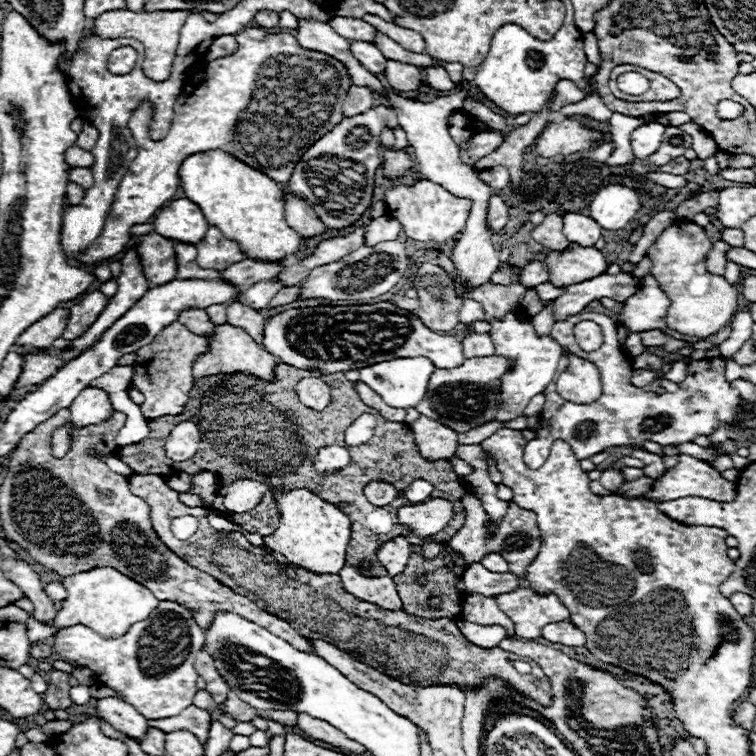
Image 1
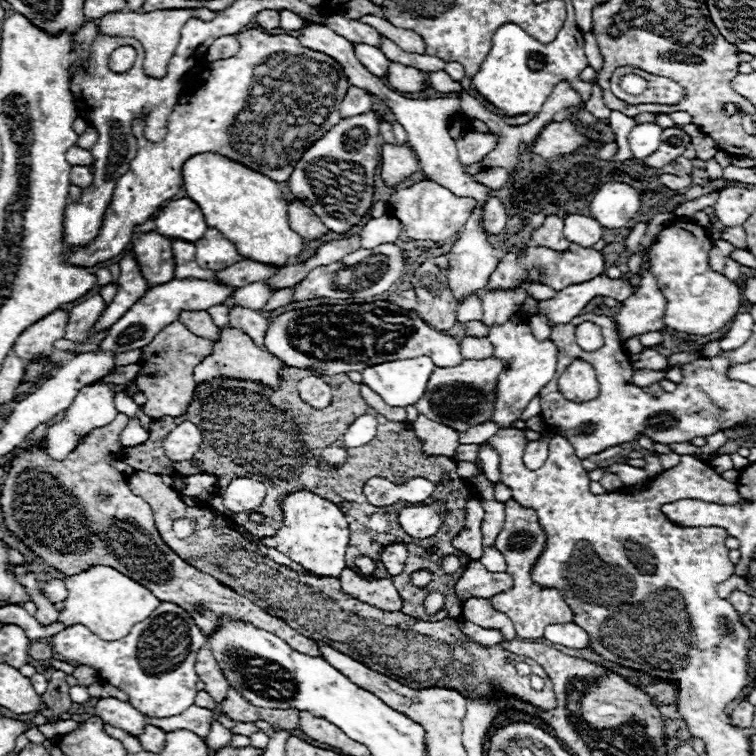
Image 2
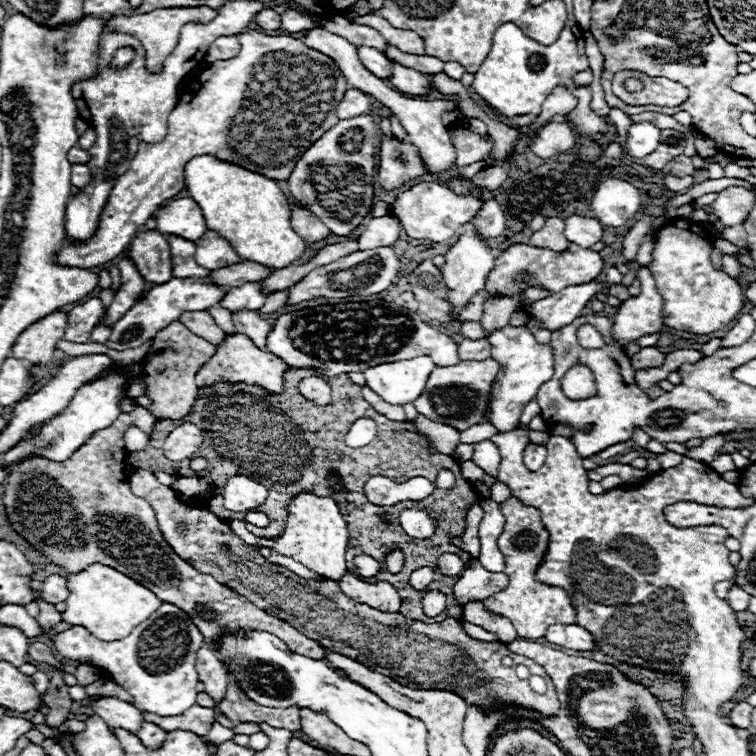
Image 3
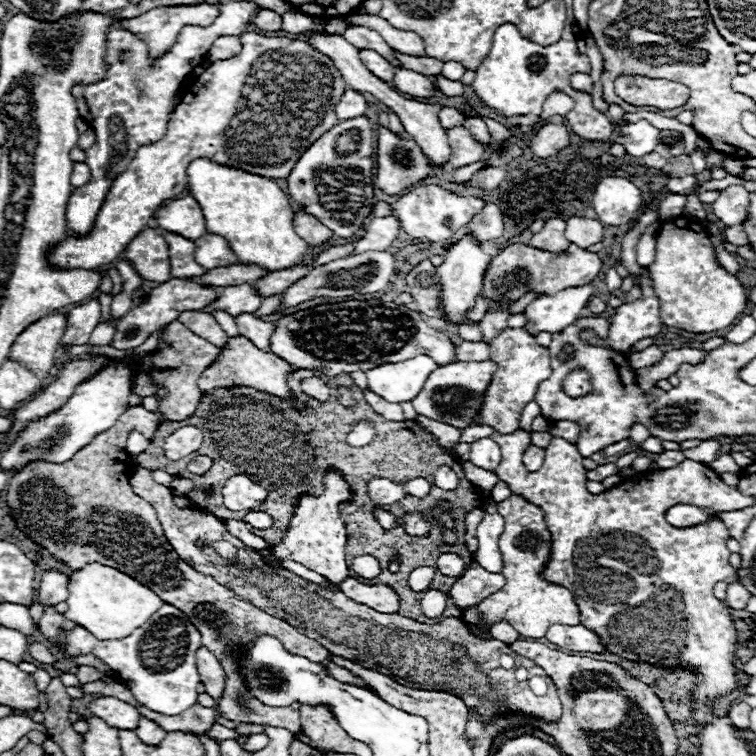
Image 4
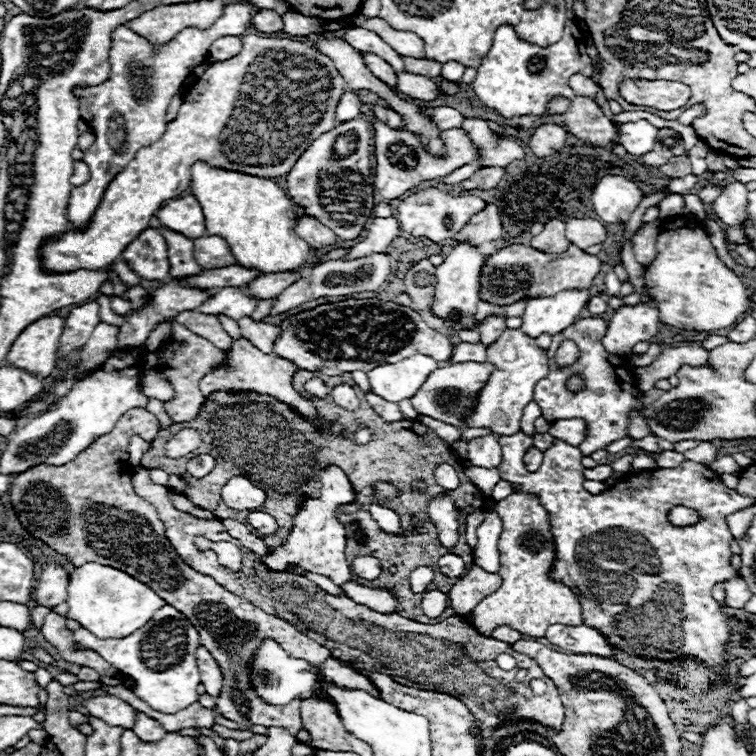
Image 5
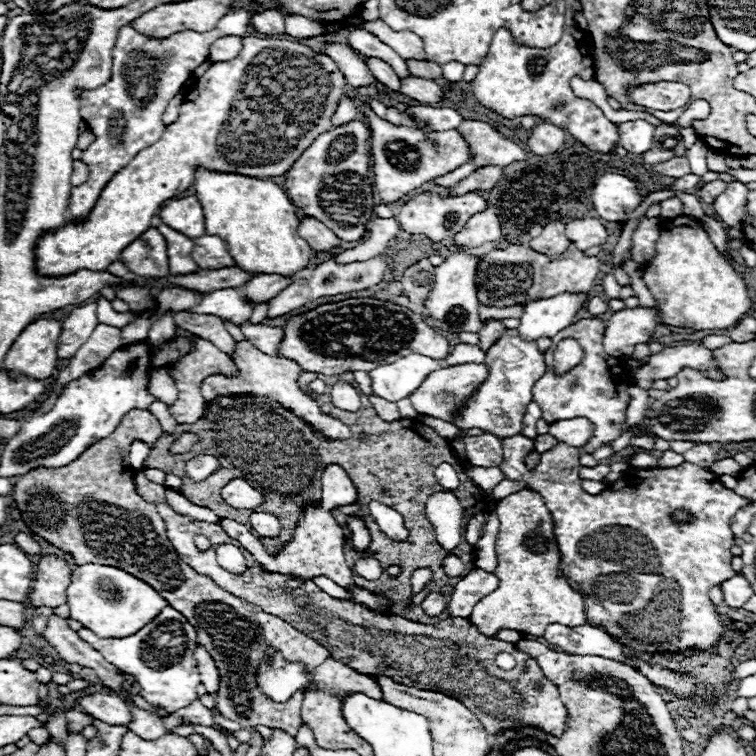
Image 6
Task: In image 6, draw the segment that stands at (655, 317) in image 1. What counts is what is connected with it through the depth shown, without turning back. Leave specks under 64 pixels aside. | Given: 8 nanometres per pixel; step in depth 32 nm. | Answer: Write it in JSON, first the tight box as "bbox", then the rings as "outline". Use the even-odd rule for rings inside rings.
{"bbox":[604,308,656,358],"outline":[[[624,308],[606,322],[604,350],[608,356],[628,358],[638,342],[650,342],[656,332],[654,308]]]}

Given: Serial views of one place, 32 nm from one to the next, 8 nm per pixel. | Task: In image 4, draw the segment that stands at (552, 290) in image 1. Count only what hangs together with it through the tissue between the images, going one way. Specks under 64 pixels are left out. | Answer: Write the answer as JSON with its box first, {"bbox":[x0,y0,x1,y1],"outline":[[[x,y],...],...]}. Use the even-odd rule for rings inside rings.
{"bbox":[509,291,542,315],"outline":[[[529,291],[524,294],[518,301],[516,301],[512,306],[509,308],[510,315],[524,313],[525,307],[533,301],[533,299],[542,296],[542,294]]]}

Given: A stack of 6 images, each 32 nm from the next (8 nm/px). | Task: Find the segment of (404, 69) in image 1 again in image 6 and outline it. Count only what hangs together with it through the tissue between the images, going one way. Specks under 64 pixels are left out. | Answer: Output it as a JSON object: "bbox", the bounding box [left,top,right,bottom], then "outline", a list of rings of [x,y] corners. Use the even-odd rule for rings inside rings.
{"bbox":[400,76,442,104],"outline":[[[408,76],[408,78],[400,78],[400,92],[420,100],[424,104],[432,104],[438,102],[442,98],[442,88],[426,78],[418,78],[418,76]]]}

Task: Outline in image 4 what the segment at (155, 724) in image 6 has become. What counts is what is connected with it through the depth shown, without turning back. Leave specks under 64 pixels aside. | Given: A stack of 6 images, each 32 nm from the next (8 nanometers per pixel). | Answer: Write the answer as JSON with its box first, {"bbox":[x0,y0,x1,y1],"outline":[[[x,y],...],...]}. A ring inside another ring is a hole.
{"bbox":[136,718,166,746],"outline":[[[142,718],[142,720],[138,722],[136,734],[138,734],[138,738],[140,738],[146,746],[158,746],[158,744],[164,740],[164,736],[166,736],[166,732],[164,732],[156,722],[146,720],[146,718]]]}

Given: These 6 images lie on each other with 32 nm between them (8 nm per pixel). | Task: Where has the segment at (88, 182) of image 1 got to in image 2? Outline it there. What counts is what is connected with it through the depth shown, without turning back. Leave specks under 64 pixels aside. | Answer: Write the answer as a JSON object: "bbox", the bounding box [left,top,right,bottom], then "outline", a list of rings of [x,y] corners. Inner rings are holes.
{"bbox":[70,166,92,188],"outline":[[[72,166],[72,170],[70,170],[70,182],[80,186],[80,188],[92,186],[92,170],[88,166]]]}

